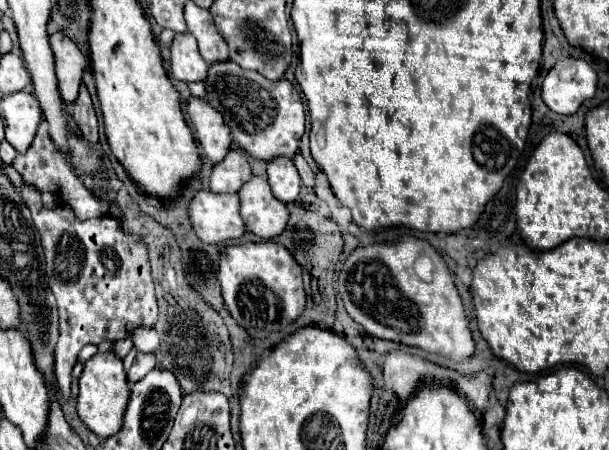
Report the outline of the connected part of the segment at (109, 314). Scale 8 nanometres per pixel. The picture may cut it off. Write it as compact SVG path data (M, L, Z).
M28 182L16 190L32 212L32 222L44 248L48 288L56 298L60 318L54 372L64 396L70 400L72 366L86 344L98 346L104 340L122 340L138 326L154 326L158 320L158 304L146 244L126 232L122 222L112 216L80 220L70 206L56 206L52 210L46 208L40 192Z

